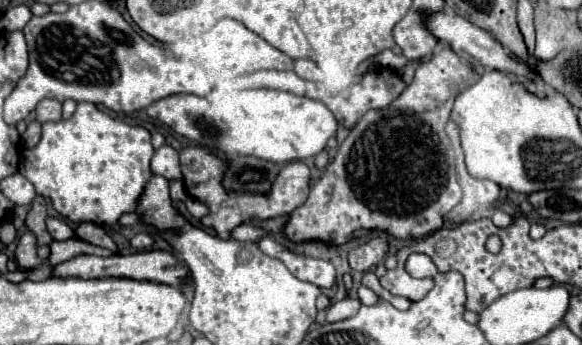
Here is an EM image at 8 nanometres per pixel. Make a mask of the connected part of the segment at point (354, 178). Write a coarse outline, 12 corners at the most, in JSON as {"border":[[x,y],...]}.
{"border":[[451,49],[367,111],[283,227],[421,239],[461,201],[443,127],[479,75]]}

